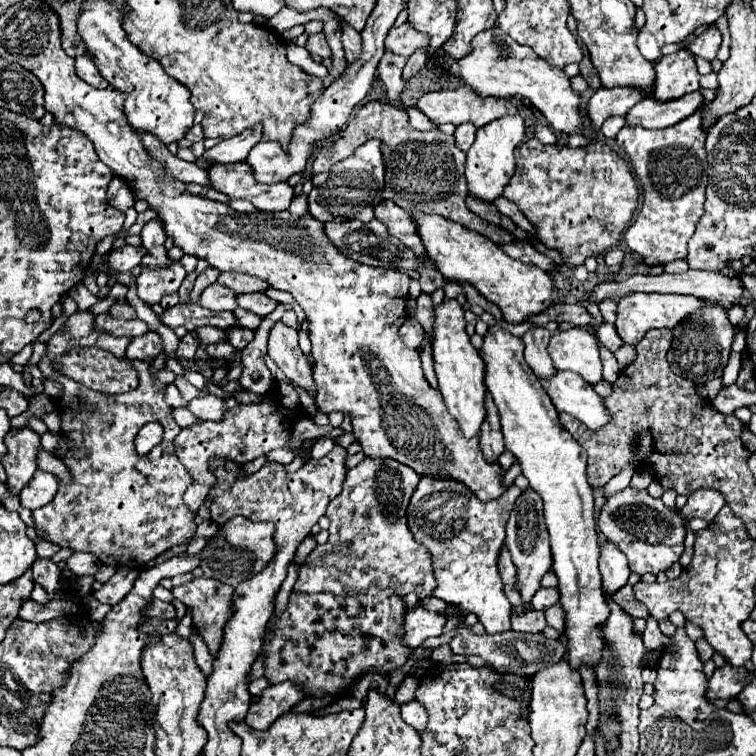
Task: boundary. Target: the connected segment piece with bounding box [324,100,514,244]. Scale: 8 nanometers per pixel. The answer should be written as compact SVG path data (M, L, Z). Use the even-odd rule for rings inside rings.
M372 100L356 112L356 116L344 128L338 142L334 142L334 146L330 148L324 148L324 154L334 164L353 154L360 144L370 138L378 138L382 142L382 154L386 162L386 184L382 192L384 200L392 200L400 208L406 208L410 202L410 210L452 218L464 228L484 234L496 244L514 240L512 234L508 234L506 230L494 224L482 222L482 218L474 216L466 208L466 202L464 202L466 200L466 178L464 178L466 156L462 150L456 148L454 136L446 136L438 128L428 132L414 130L406 120L406 110L398 110L396 106L390 106L386 102ZM408 184L410 184L410 190L408 190Z

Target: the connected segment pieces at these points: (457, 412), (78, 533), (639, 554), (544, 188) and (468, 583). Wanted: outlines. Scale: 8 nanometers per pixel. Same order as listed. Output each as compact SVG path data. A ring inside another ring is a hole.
M444 300L434 308L434 368L440 384L440 394L448 406L448 412L458 420L466 438L480 434L482 420L486 418L486 386L484 386L484 360L478 350L470 344L464 330L464 310L456 300Z
M76 310L68 316L60 332L46 340L46 358L64 354L74 346L108 350L138 370L140 386L129 394L102 394L56 374L50 364L38 364L44 378L62 384L62 394L56 400L62 434L56 456L68 466L72 482L60 484L54 500L34 510L32 518L36 534L60 548L90 552L112 568L140 570L170 548L186 544L196 534L196 514L182 500L182 494L194 478L174 454L172 442L180 432L180 426L172 418L172 406L164 400L166 386L176 380L176 374L168 368L160 368L152 376L148 362L125 357L130 340L132 338L128 336L118 338L100 332L94 326L90 310ZM152 421L162 424L164 438L146 456L138 456L134 446L136 432Z
M632 486L606 498L598 512L598 530L608 542L616 544L616 548L626 554L630 570L640 576L646 572L666 572L674 562L678 562L684 552L686 524L688 520L682 518L680 510L664 506L664 502L652 498L648 490L636 490Z
M530 138L516 150L516 172L504 190L504 198L514 202L520 212L538 228L538 238L546 248L562 252L568 266L584 264L586 258L600 258L610 246L614 246L630 224L636 204L638 188L630 172L630 164L608 142L594 140L584 148L570 148L562 144L542 144L538 138Z
M420 478L406 508L414 540L426 546L432 556L432 570L438 582L438 590L432 596L458 606L466 614L476 614L490 634L510 630L512 604L502 592L496 560L504 544L508 514L520 492L518 486L512 486L502 498L484 504L462 482Z

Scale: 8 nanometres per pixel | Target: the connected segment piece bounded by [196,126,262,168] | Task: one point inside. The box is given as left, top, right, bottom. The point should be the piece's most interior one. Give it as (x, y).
(235, 149)

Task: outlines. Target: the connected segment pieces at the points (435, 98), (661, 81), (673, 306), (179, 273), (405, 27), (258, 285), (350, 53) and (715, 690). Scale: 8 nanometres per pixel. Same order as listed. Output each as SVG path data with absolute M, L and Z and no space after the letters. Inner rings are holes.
M460 86L460 88L454 88L454 90L436 90L436 92L428 92L424 94L420 100L418 100L418 108L436 124L446 124L446 122L452 122L452 124L464 124L464 122L470 122L474 124L476 128L480 126L486 126L490 124L492 120L496 118L502 118L506 114L522 114L524 118L532 116L532 108L526 108L526 104L518 98L494 98L494 96L488 96L488 98L482 98L478 94L474 94L474 90L470 90L470 86Z
M678 50L670 56L662 56L656 64L654 100L668 102L700 88L700 74L696 70L694 56L686 50Z
M634 292L624 296L618 302L618 318L616 318L616 332L624 340L624 344L636 344L646 334L646 330L652 328L674 328L678 322L682 322L688 314L700 312L702 300L696 296L682 296L682 294L646 294L646 292Z
M170 262L164 270L148 270L142 268L142 274L136 280L138 298L146 306L154 306L166 294L174 294L180 288L180 282L186 278L186 270L180 262Z
M404 22L398 28L392 28L386 36L386 50L400 54L404 58L412 56L418 48L424 48L428 44L430 44L430 36L412 30L408 22Z
M222 272L218 282L234 290L236 294L252 294L252 292L266 292L268 284L262 278L254 278L248 274L236 274L236 272Z
M340 20L340 26L342 26L342 46L344 46L344 52L346 52L346 60L358 58L360 44L362 44L360 34L354 28L350 28L344 20Z
M726 664L724 668L716 670L712 674L712 678L708 680L708 688L706 688L706 698L716 700L716 698L734 698L738 692L742 692L742 688L750 682L754 674L752 672L738 672L738 668L732 668L730 664Z

